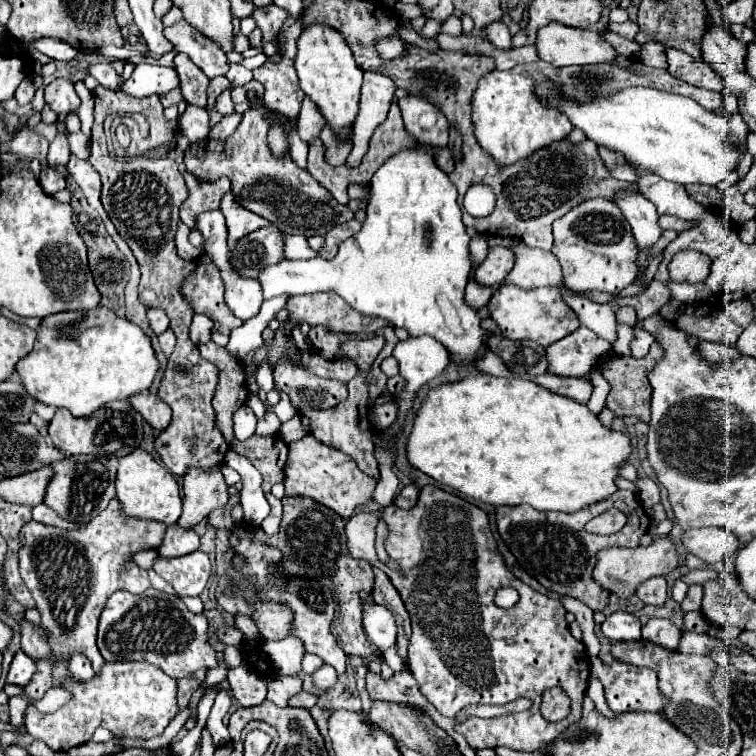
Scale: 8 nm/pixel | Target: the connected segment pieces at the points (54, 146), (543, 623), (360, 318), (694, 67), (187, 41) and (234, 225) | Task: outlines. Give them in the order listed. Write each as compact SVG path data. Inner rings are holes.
M58 133L56 139L50 143L50 153L48 153L48 163L54 165L66 165L70 159L70 143L66 133Z
M426 485L420 491L418 503L408 511L398 511L396 505L388 505L382 511L382 519L388 523L390 535L386 539L386 551L390 559L398 563L398 571L390 569L376 557L374 551L374 525L380 521L380 513L356 513L346 521L346 541L348 551L354 559L364 559L378 569L382 569L398 589L406 609L412 617L412 637L408 645L408 669L418 681L420 693L436 707L444 717L454 717L464 705L470 703L486 703L486 705L506 705L518 697L532 699L532 707L522 713L508 713L504 717L494 719L478 719L468 717L466 723L456 725L454 729L466 737L468 745L474 749L480 747L510 747L514 751L536 751L548 743L552 743L562 731L566 731L572 723L580 719L582 699L588 687L590 663L586 657L586 647L582 641L574 639L568 631L568 623L564 619L566 609L558 599L550 599L532 587L524 585L518 577L514 577L504 557L498 551L498 543L490 531L488 515L468 503L466 499L442 491L434 485ZM502 587L512 587L518 591L520 599L514 607L502 609L496 607L494 595ZM560 685L572 699L572 711L566 719L548 723L540 713L542 693L550 687Z
M334 291L290 297L286 309L290 313L288 321L294 325L322 325L334 333L374 333L386 325L384 319L356 313Z
M666 49L668 53L668 73L672 77L678 77L690 85L712 89L712 91L722 91L724 81L718 77L706 61L702 59L692 59L688 53L684 55L678 49Z
M186 21L166 27L166 37L176 45L176 51L186 53L206 73L206 77L214 79L228 73L228 59L220 45L208 41L208 37L204 39L204 35L192 29Z
M232 193L224 195L224 201L220 205L220 211L226 217L226 227L228 227L228 247L234 249L234 245L248 235L250 231L256 231L264 225L270 225L268 221L264 221L264 217L256 215L256 213L248 213L246 209L240 209L240 205L236 205L232 201Z

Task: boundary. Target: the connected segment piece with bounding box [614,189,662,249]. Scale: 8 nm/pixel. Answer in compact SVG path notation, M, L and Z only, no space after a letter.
M624 189L614 197L614 203L630 223L638 249L648 249L652 243L656 243L662 229L656 223L658 213L652 201L648 201L642 193L630 193L630 189Z

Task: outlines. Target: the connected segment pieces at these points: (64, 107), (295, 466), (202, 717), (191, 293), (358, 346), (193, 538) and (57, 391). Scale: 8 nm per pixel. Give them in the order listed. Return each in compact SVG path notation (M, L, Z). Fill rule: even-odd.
M56 77L54 81L50 81L50 85L46 85L44 97L46 97L46 103L58 115L78 111L78 107L80 107L80 97L74 91L74 83L64 77Z
M310 433L290 445L284 473L286 473L284 477L286 497L308 495L318 503L330 507L344 519L348 519L354 513L356 505L372 501L372 491L376 487L376 481L372 481L372 477L362 473L348 455L328 445L322 445Z
M213 686L212 688L207 690L203 698L200 700L197 707L198 717L197 717L196 727L202 728L205 726L217 692L218 692L218 687Z
M208 257L198 259L196 273L184 283L184 295L192 301L196 313L204 313L214 321L212 341L216 345L226 345L228 335L234 327L240 327L242 321L224 303L224 283L220 271Z
M370 337L364 341L348 341L342 345L344 353L356 361L360 371L368 371L378 351L384 347L384 337Z
M172 523L166 529L164 541L158 553L164 557L180 557L196 551L198 545L200 545L200 537L194 529L182 529L178 523Z
M108 307L44 317L32 353L16 365L28 393L46 405L64 407L76 417L90 415L110 401L148 391L158 369L160 363L150 337Z

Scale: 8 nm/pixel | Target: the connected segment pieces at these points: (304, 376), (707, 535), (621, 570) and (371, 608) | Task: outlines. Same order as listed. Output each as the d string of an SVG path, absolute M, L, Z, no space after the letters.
M280 361L276 365L274 383L276 389L290 397L292 407L298 413L308 409L332 409L348 395L346 385L334 379L320 379L310 375L304 369L294 367L290 361Z
M700 527L700 529L688 529L682 535L684 547L702 557L708 565L714 565L722 561L724 557L730 557L738 551L738 537L732 531L720 529L720 527Z
M662 535L652 539L648 547L634 547L634 549L624 549L624 547L612 547L604 549L598 553L598 565L594 569L594 577L600 585L604 585L610 593L616 593L620 597L630 597L636 593L636 585L650 577L658 575L668 575L670 571L678 569L678 549L670 535Z
M362 601L362 629L382 653L396 643L394 615L374 601Z

